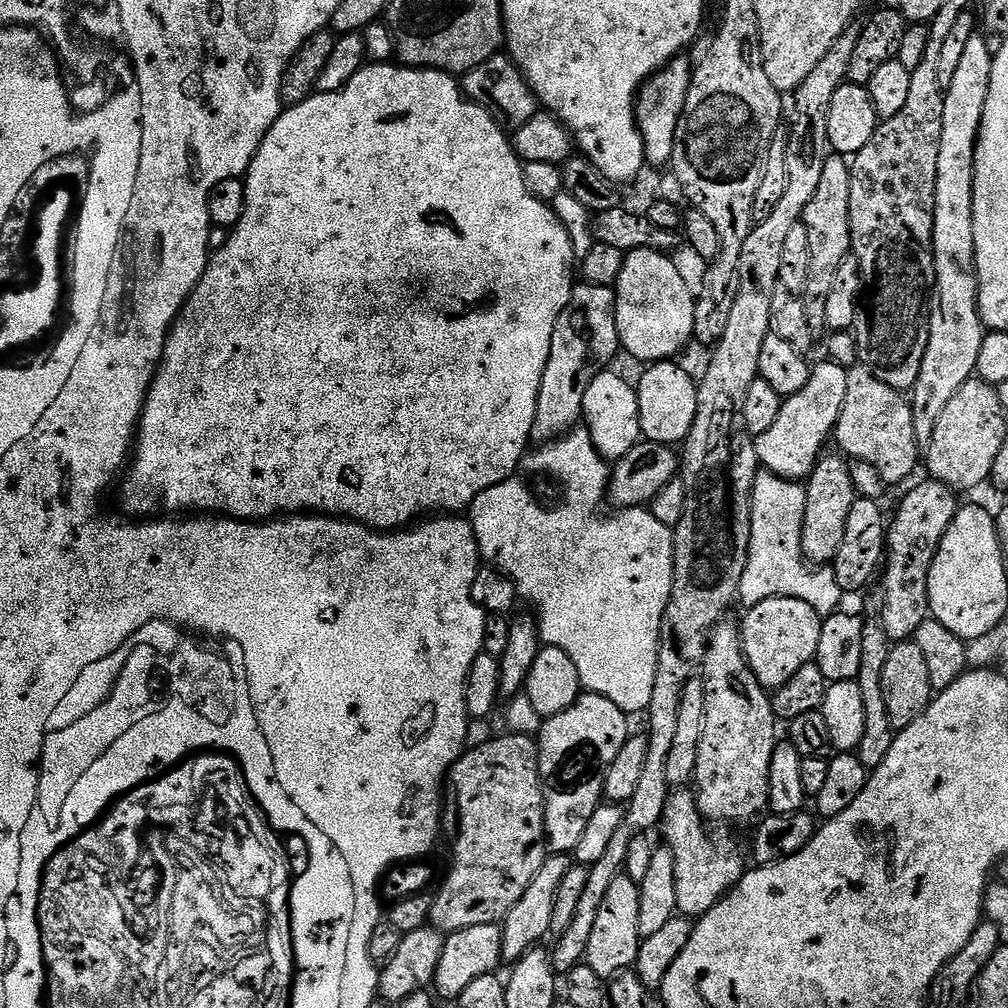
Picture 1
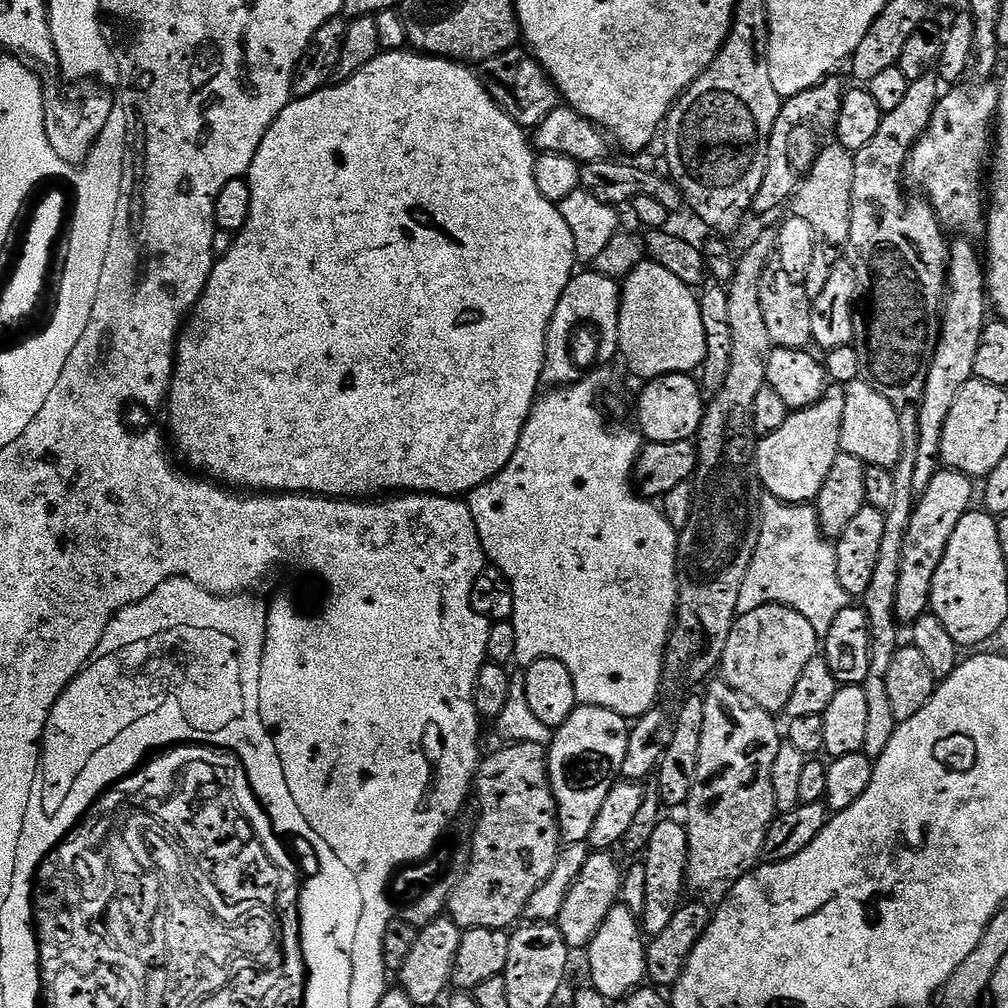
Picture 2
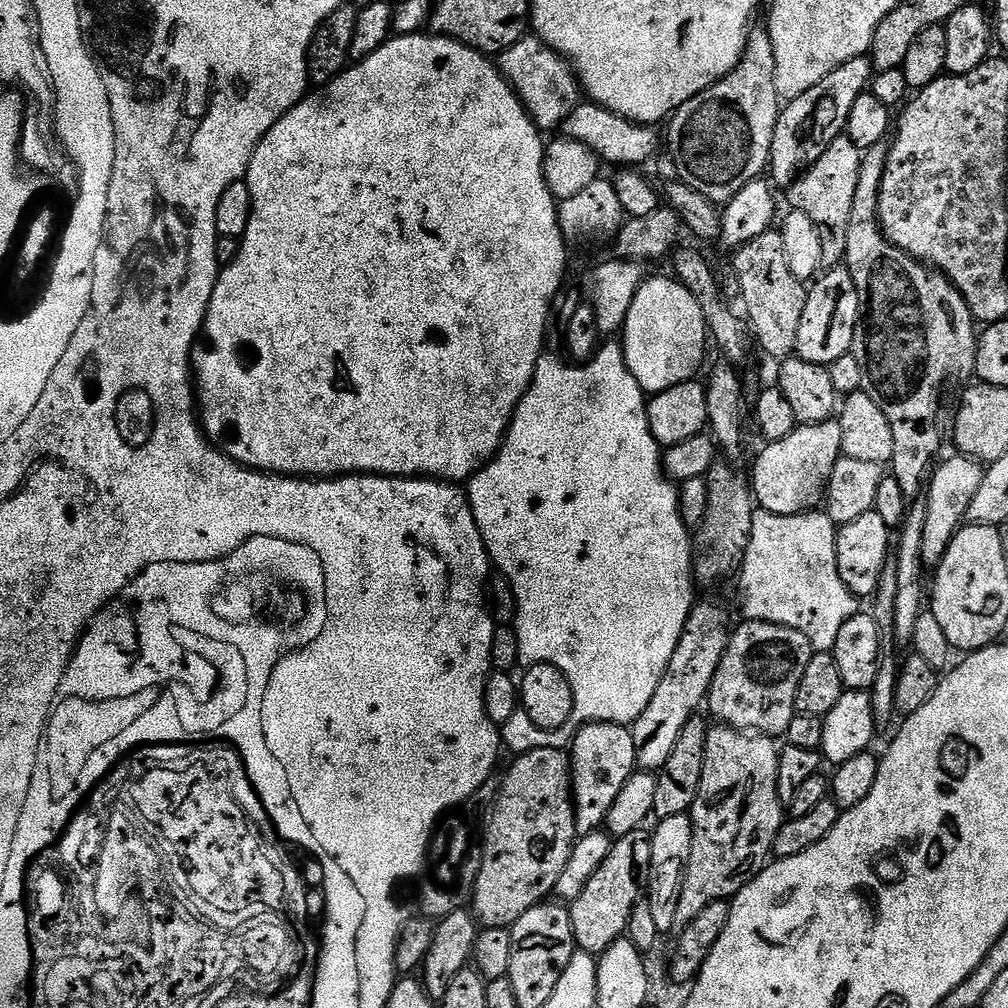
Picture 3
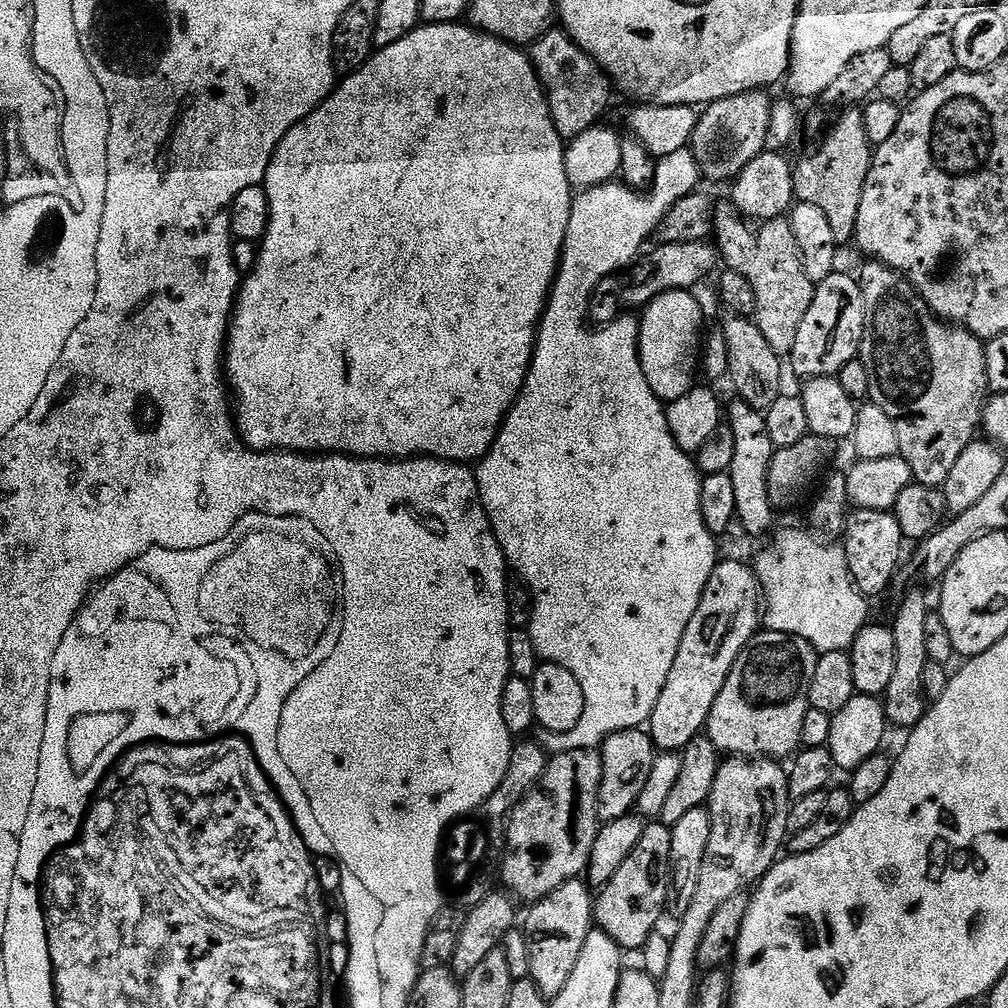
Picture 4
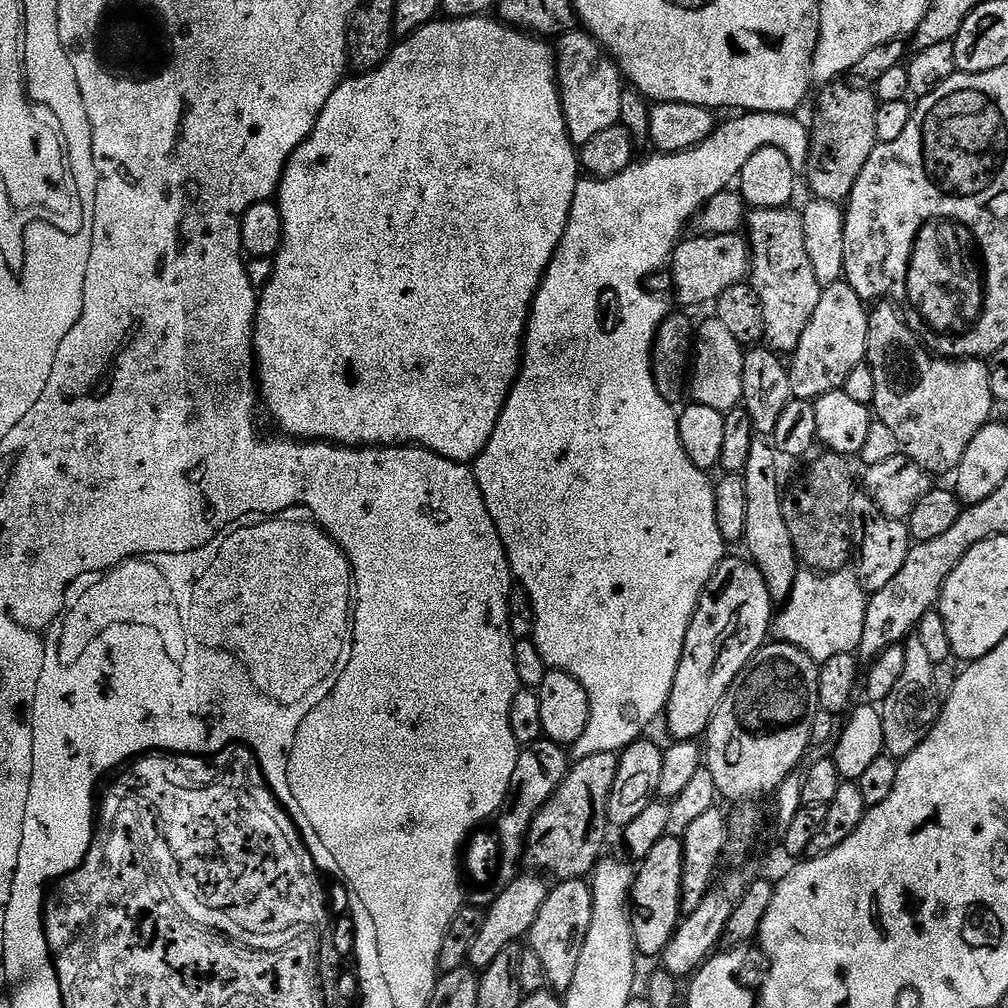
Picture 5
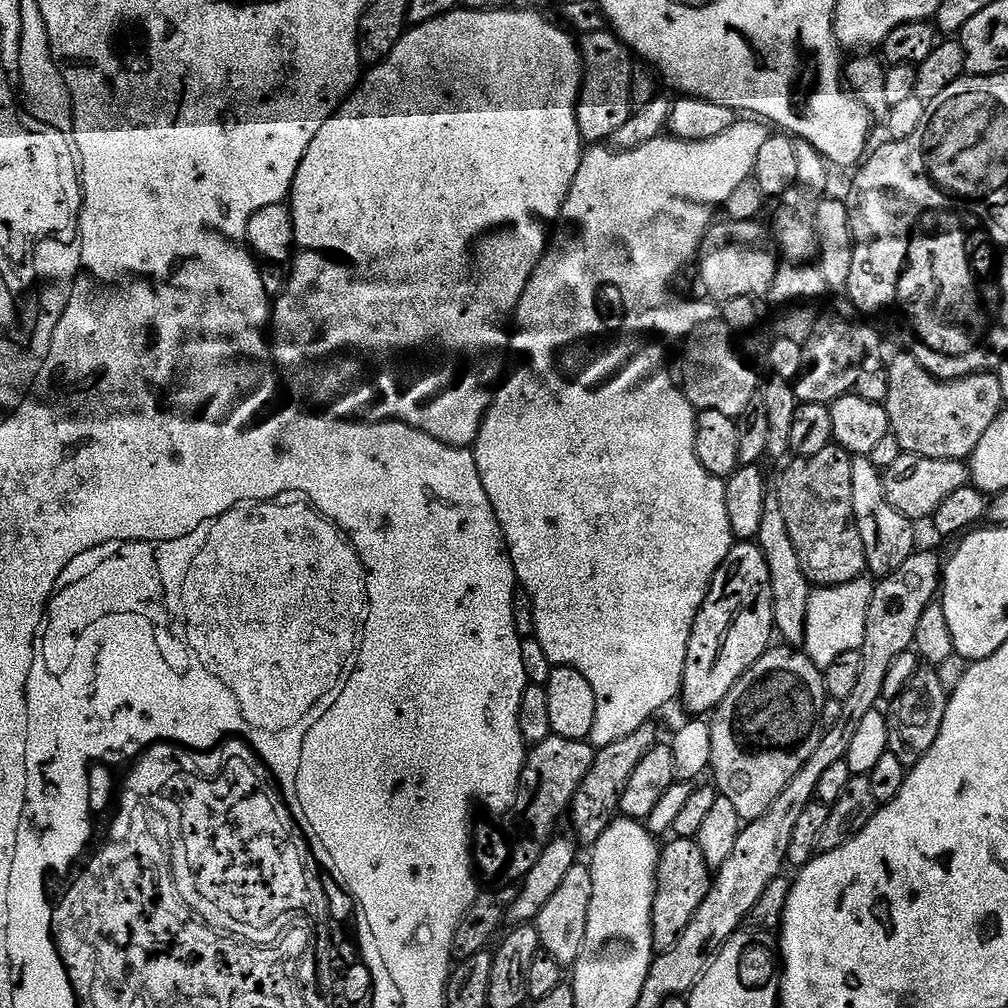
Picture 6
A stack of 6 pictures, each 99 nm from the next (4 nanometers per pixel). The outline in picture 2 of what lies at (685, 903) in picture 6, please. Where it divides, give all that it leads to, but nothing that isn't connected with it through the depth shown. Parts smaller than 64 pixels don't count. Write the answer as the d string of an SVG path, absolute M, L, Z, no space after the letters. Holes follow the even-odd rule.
M596 850L589 855L586 866L578 874L578 878L572 883L570 894L566 896L566 902L562 902L562 910L558 927L569 949L587 949L588 943L598 934L602 922L606 922L606 914L616 907L622 896L625 873L620 870L620 864L612 857L608 850Z

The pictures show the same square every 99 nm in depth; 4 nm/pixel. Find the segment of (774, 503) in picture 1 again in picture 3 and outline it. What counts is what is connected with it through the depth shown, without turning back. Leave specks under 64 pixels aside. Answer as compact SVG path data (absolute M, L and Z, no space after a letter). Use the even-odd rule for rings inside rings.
M813 510L798 513L797 516L779 516L778 514L761 511L758 516L758 548L760 544L760 588L748 588L744 592L744 620L761 620L762 622L770 622L778 626L786 626L798 630L802 634L806 634L806 638L810 638L813 649L817 652L831 652L834 642L838 642L838 634L842 631L842 626L846 626L846 622L850 622L850 618L857 615L858 597L852 593L846 586L846 582L842 582L842 574L838 570L838 558L836 557L836 533L838 525L828 516L827 511Z

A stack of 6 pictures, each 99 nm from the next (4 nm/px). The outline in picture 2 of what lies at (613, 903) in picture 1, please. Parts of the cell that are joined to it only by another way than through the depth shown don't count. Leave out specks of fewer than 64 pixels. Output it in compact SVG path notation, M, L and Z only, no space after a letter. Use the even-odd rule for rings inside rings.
M623 902L617 903L610 914L606 914L606 922L602 922L598 934L594 934L594 938L588 943L586 955L588 972L592 975L591 987L610 1001L623 1001L645 983L648 975L646 936L641 921Z

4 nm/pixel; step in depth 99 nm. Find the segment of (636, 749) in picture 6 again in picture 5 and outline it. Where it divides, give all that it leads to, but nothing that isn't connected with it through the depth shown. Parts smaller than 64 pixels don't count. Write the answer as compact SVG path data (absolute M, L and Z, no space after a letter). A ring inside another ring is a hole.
M603 752L579 757L569 767L568 777L538 809L528 828L528 837L524 840L524 860L532 867L529 869L540 874L553 872L557 881L584 878L595 869L602 859L600 851L610 829L608 799L619 765L617 753Z

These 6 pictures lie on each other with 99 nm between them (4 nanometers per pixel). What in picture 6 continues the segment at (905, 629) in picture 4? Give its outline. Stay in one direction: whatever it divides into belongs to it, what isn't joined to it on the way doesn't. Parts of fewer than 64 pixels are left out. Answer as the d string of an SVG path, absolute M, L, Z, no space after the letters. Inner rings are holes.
M921 666L910 678L910 682L898 694L896 700L891 701L892 712L887 713L888 718L888 751L909 769L915 766L934 746L934 738L938 738L938 730L942 730L942 718L946 718L950 693L942 686L938 679L936 668Z

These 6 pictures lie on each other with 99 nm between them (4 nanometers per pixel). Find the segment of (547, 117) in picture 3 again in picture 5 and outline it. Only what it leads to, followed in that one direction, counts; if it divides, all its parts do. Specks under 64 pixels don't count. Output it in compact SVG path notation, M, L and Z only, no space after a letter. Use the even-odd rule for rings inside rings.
M587 30L564 32L554 44L556 58L556 80L560 85L560 101L566 118L568 136L572 143L582 146L594 138L594 134L602 134L602 130L610 130L610 126L620 123L622 96L626 91L626 81L616 61L596 41Z

